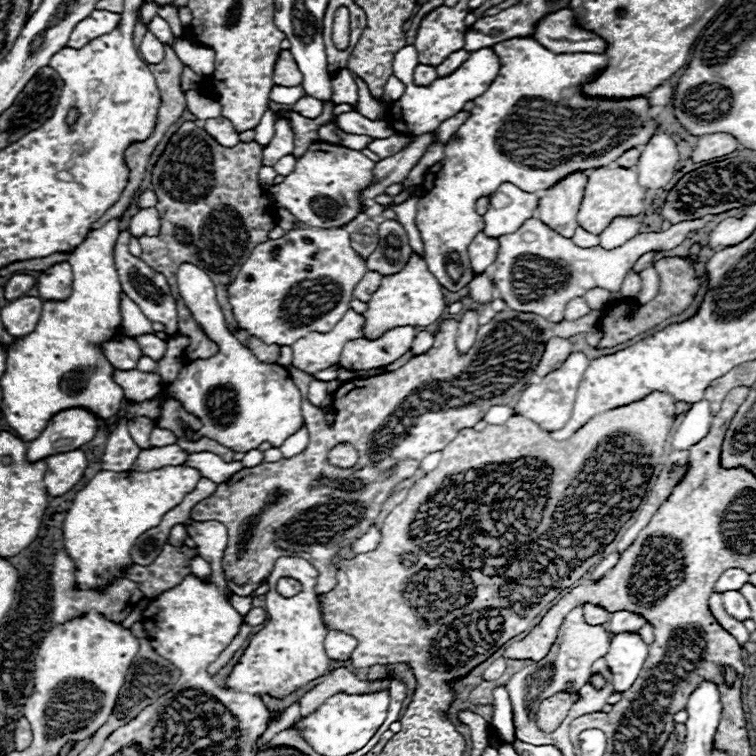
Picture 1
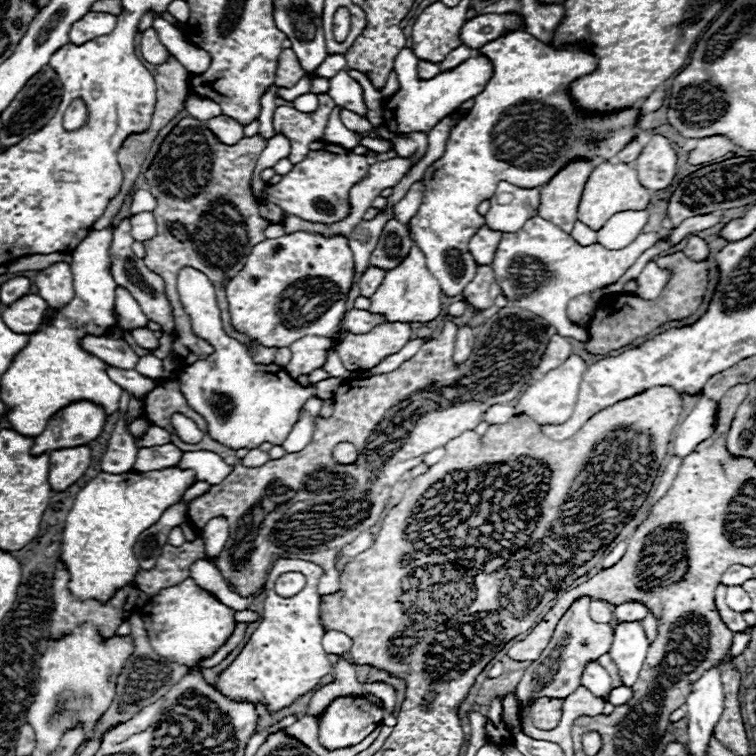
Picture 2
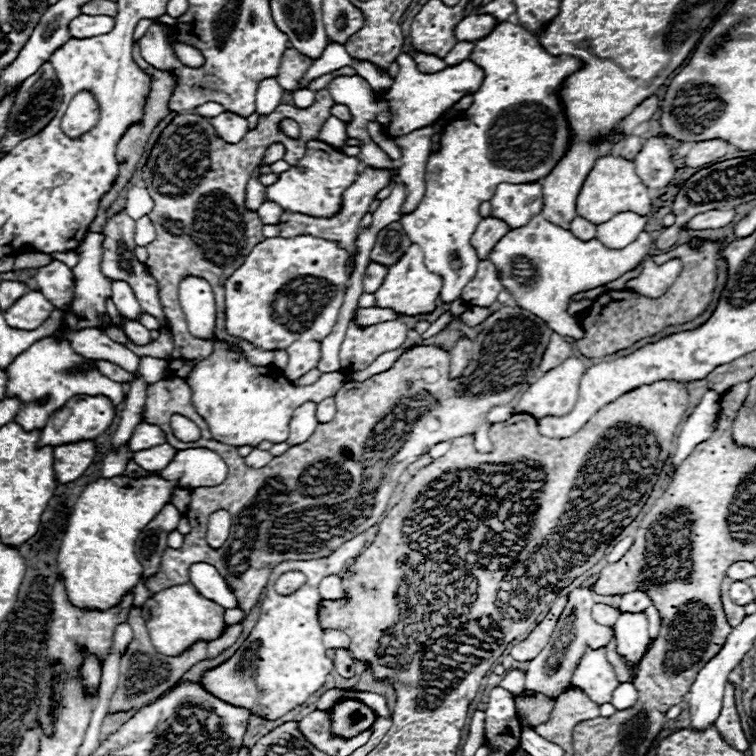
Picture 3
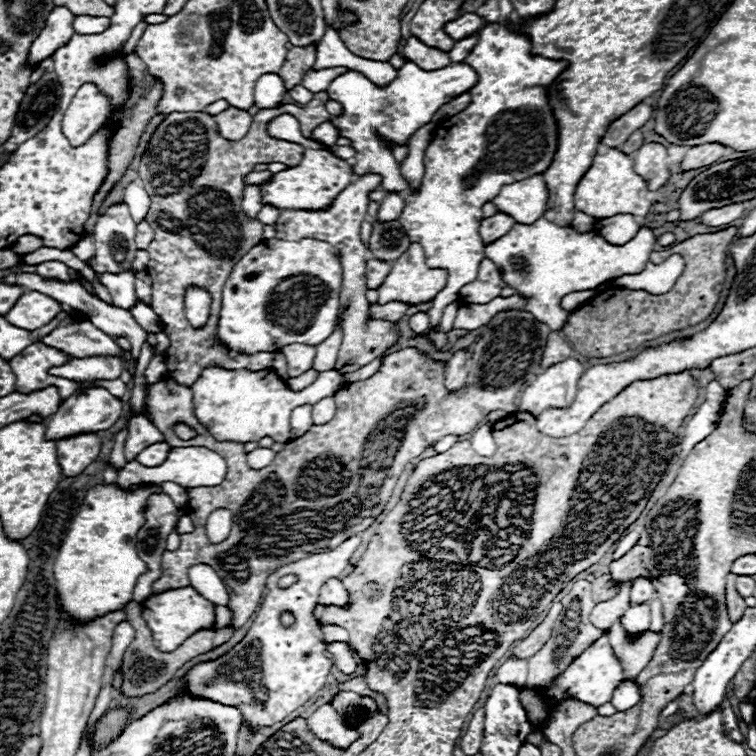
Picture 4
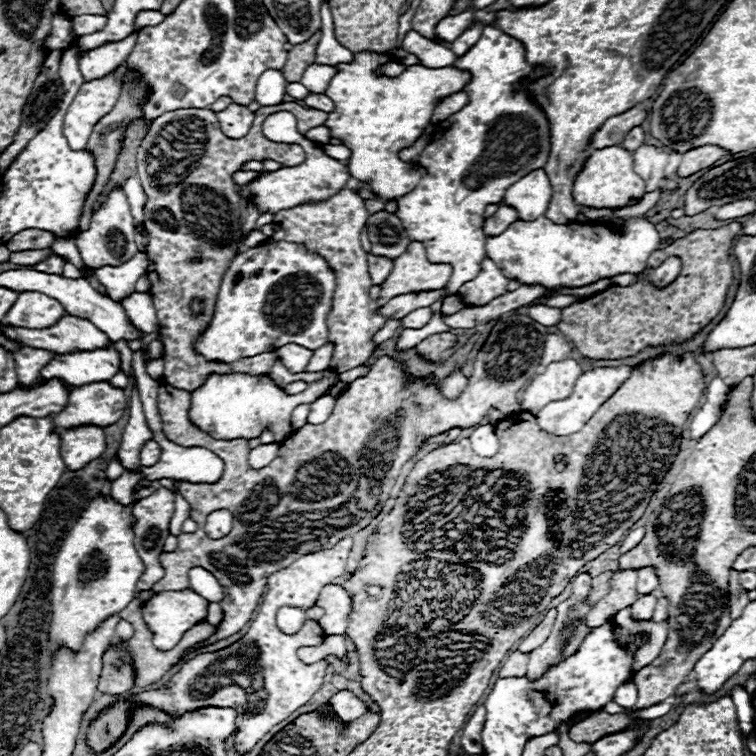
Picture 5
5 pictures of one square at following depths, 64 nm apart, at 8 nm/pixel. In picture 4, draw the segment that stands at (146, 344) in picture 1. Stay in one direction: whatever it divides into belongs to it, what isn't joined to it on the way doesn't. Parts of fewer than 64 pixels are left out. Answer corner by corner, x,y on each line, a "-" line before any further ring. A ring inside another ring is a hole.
22,272
22,274
8,274
8,276
4,276
4,280
2,282
6,282
6,284
12,284
12,286
22,286
22,288
26,288
26,290
38,290
38,292
42,292
42,294
46,294
46,296
50,296
50,298
54,298
54,300
58,300
60,304
62,304
62,308
64,308
64,312
66,314
70,314
70,316
76,316
76,314
82,314
82,316
86,316
96,328
102,328
102,332
106,332
106,334
110,334
112,338
126,338
132,345
131,354
135,360
138,359
140,354
140,349
142,344
144,344
144,340
146,340
146,332
142,330
142,326
130,316
130,312
128,310
124,310
124,308
118,308
118,306
112,306
112,304
106,304
104,300
100,300
98,296
92,296
78,280
74,280
74,282
60,282
60,280
44,280
42,276
38,276
38,274
28,274
28,272

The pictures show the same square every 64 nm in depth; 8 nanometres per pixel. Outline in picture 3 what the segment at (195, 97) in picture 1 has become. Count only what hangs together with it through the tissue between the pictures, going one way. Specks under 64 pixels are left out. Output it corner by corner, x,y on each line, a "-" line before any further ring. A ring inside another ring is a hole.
210,102
210,104
204,104
202,108
194,110
194,112
198,112
200,116
206,116
206,118
214,118
214,116
222,114
224,108
222,108
222,104
218,104
218,102

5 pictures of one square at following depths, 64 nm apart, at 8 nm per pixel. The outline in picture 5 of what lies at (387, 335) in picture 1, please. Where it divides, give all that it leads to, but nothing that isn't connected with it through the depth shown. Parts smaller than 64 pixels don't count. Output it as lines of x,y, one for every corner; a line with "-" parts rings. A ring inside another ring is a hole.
350,188
340,190
322,202
306,202
288,210
282,210
274,216
274,236
272,240
304,244
310,252
320,254
332,272
336,274
336,288
332,310
326,316
328,324
328,342
334,344
334,354
330,360
330,370
346,372
364,364
374,354
374,342
370,336
382,328
384,318
378,314
378,304
368,296
372,286
366,258
368,254
360,246
360,232
366,222
364,200

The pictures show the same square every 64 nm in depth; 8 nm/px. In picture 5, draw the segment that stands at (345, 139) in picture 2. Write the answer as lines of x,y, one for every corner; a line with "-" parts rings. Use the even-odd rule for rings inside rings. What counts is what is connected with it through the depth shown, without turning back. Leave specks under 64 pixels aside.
322,126
308,130
304,136
306,136
308,140
312,140
312,142
318,142
318,144
326,144
326,142
330,140
330,132
328,132
326,128
322,128

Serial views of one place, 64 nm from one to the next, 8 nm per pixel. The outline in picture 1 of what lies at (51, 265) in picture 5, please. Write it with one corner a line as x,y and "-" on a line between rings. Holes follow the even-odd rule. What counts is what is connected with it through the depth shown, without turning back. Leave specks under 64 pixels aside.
58,262
36,278
42,300
66,300
72,294
72,268
68,262

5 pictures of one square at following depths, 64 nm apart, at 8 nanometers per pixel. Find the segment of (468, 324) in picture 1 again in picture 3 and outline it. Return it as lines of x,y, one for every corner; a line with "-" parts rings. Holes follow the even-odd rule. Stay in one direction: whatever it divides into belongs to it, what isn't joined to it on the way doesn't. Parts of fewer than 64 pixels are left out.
468,338
458,340
458,344
454,346
454,350
450,354
450,378
462,376
462,370
466,368
470,354
472,354
472,342

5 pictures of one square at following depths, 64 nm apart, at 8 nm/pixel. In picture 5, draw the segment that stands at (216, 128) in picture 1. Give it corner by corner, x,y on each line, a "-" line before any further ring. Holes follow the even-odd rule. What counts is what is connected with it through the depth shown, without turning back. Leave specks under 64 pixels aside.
230,104
230,108
218,112
218,122
222,132
232,138
246,136
246,132
252,126
252,120
254,120
254,112
250,112
248,106
240,106
240,104

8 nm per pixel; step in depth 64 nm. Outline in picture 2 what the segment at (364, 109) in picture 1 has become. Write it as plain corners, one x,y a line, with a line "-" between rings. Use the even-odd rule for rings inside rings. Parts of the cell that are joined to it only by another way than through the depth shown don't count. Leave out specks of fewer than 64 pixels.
349,69
348,74
358,80
362,84
362,88
364,88
364,102
368,104
368,122
372,126
380,126
382,124
382,104
384,104
382,92
376,90
362,72

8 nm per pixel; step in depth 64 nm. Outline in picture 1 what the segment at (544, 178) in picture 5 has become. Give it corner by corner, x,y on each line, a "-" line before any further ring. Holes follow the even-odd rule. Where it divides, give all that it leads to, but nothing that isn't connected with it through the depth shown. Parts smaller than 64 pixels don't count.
510,182
500,184
490,196
490,208
484,214
484,232
488,236
504,236
516,232
530,216
536,214
538,194
524,192

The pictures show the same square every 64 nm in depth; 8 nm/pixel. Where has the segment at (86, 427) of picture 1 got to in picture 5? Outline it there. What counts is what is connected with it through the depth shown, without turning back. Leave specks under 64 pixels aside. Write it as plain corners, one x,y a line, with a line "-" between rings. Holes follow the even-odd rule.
108,380
84,384
72,390
70,404
54,416
58,428
70,428
80,424
110,426
114,424
128,406
124,390
110,386

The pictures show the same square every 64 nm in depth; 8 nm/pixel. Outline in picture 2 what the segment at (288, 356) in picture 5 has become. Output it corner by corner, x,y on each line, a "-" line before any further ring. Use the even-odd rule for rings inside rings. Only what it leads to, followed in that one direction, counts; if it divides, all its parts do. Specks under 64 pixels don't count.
306,336
296,340
290,346
292,358
286,366
286,372
296,380
302,374
310,374
312,370
320,368
326,362
326,350
330,346
328,338
322,336

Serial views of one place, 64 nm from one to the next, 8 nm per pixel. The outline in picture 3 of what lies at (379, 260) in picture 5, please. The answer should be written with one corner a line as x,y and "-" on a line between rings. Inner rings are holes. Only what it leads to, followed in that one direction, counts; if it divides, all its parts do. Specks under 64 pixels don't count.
370,262
366,266
366,272
364,272
364,282
362,282
364,284
364,292
378,290
382,280
384,280
384,276
386,276
386,272
388,272
388,266
378,264
378,262

